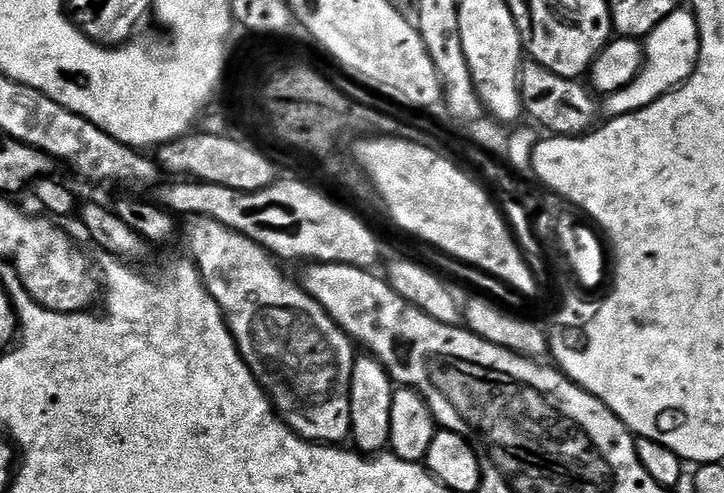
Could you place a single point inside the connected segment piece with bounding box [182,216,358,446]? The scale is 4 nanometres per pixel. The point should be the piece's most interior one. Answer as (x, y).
(303, 361)

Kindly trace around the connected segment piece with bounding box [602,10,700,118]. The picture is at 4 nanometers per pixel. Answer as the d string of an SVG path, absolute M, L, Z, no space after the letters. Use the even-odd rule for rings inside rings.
M681 10L670 14L670 18L662 18L658 26L643 41L644 65L639 74L622 90L603 97L602 112L605 117L634 114L662 98L668 92L688 81L700 57L700 31L695 15L691 11Z

